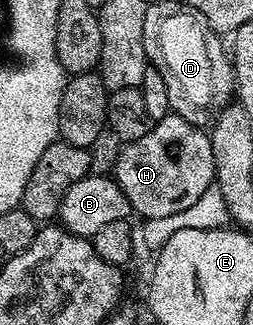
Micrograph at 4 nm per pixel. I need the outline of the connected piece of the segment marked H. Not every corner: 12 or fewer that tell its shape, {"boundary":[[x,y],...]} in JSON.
{"boundary":[[175,113],[114,172],[141,220],[182,213],[215,177],[209,132]]}

